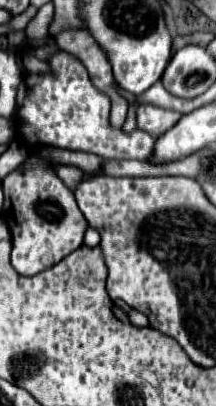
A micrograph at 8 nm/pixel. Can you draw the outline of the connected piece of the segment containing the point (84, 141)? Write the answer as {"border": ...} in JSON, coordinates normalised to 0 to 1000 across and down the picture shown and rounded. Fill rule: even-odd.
{"border":[[[264,128],[227,148],[245,177],[236,182],[125,182],[88,212],[79,236],[79,286],[97,296],[88,305],[88,340],[116,360],[255,360],[255,365],[310,365],[310,369],[375,369],[375,374],[431,374],[468,389],[532,389],[532,394],[681,394],[708,374],[718,340],[681,325],[616,320],[606,330],[579,330],[569,320],[523,320],[505,310],[514,249],[505,236],[468,222],[449,222],[394,163],[329,138],[319,128]]]}

